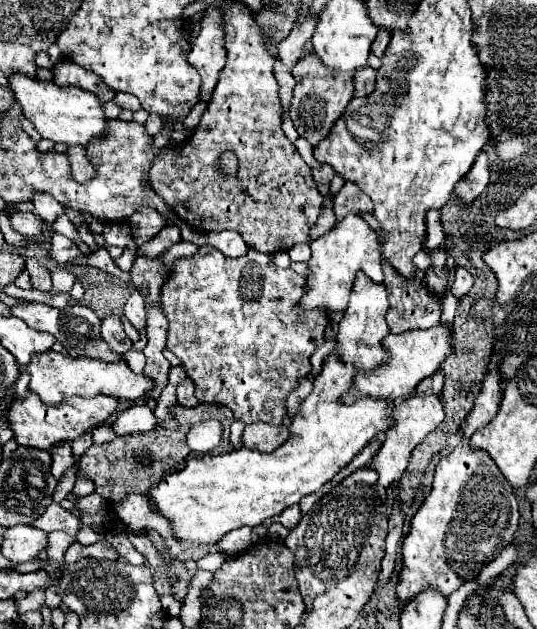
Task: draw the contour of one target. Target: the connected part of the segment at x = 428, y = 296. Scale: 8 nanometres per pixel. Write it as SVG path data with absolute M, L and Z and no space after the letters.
M387 261L383 263L383 273L385 273L385 287L389 293L389 311L387 311L387 325L391 333L403 333L407 329L427 329L435 327L439 323L442 309L440 303L436 300L432 289L429 287L423 271L417 269L415 279L407 281L401 277Z

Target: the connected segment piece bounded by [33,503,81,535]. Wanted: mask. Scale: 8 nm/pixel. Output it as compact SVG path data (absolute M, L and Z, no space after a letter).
M51 503L47 507L47 511L33 525L37 529L45 531L45 533L51 533L51 531L67 531L67 533L75 533L77 535L81 521L71 511L65 511L61 505Z

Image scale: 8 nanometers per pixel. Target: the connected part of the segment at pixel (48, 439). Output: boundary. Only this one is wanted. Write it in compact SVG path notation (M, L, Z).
M27 391L23 397L13 399L5 417L7 417L7 423L13 431L13 439L17 441L17 445L35 447L35 449L49 449L61 441L73 441L79 435L83 435L85 431L93 429L95 425L105 421L115 411L115 407L117 407L117 399L107 397L107 395L97 395L93 399L71 397L71 399L63 401L63 405L43 405L35 397L35 393Z

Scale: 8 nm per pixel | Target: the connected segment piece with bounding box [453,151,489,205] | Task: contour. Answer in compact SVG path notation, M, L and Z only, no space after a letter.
M481 151L479 157L475 159L471 171L455 185L453 195L455 195L461 203L469 205L469 203L475 201L475 199L481 195L481 191L487 187L487 181L489 181L489 163L487 163L485 151Z

